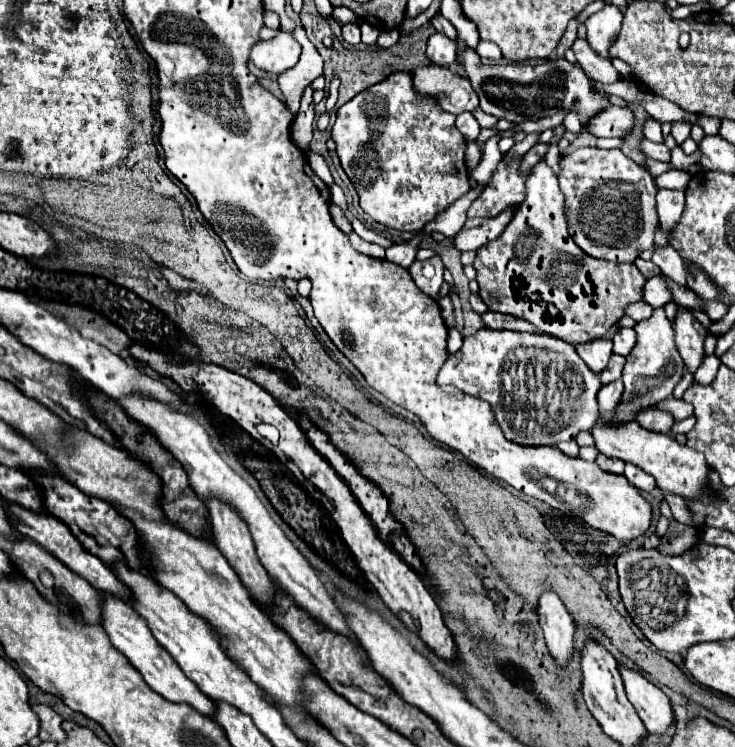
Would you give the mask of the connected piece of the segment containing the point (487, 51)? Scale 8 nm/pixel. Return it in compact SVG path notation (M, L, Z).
M481 41L475 51L477 51L483 59L489 59L489 61L499 61L499 59L503 59L503 53L501 53L499 47L497 47L495 43L491 43L491 41Z

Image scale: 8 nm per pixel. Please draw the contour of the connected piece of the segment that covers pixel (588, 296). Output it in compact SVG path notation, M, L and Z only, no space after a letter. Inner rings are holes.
M541 157L539 163L531 169L527 177L525 201L515 209L511 223L501 233L501 237L497 237L495 241L487 243L483 249L477 251L473 267L477 269L479 295L491 311L523 317L531 321L535 327L539 327L539 331L545 331L547 335L559 337L573 345L603 337L607 329L623 317L625 305L641 299L641 289L647 281L633 263L599 261L595 257L585 255L585 251L581 251L575 245L575 241L567 233L563 193L559 189L557 175L545 163L545 157Z

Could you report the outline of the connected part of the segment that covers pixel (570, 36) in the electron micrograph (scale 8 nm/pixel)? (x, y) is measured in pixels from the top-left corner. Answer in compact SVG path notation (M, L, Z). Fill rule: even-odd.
M573 18L565 30L565 33L563 34L563 37L561 41L559 42L559 45L557 47L557 54L555 59L564 58L565 51L568 48L571 48L575 39L577 39L577 29L579 26L579 22L577 18Z

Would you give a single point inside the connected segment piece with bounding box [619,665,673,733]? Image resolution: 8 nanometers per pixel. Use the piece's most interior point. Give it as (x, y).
(655, 710)

